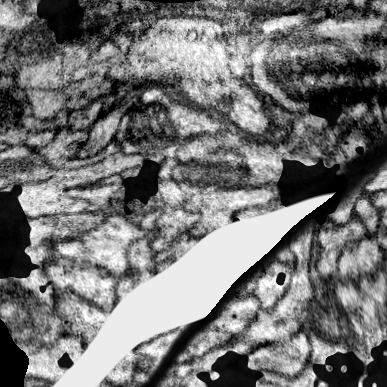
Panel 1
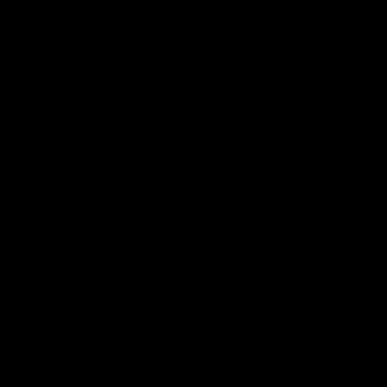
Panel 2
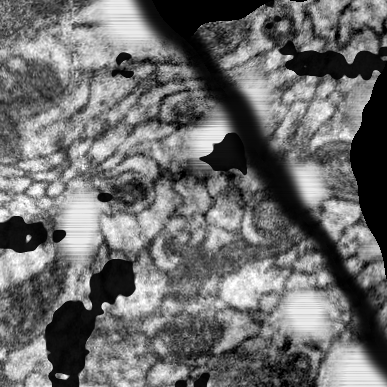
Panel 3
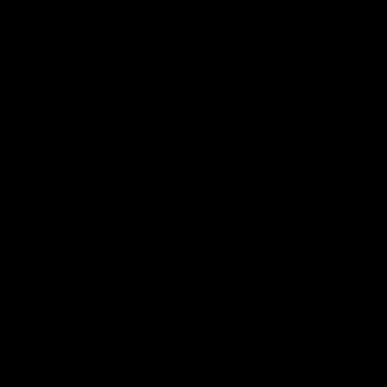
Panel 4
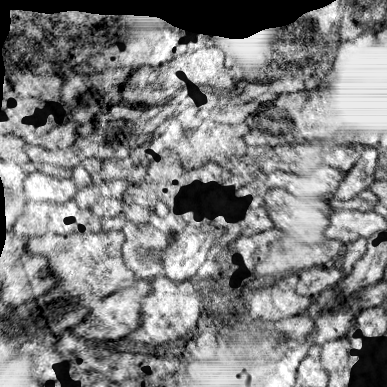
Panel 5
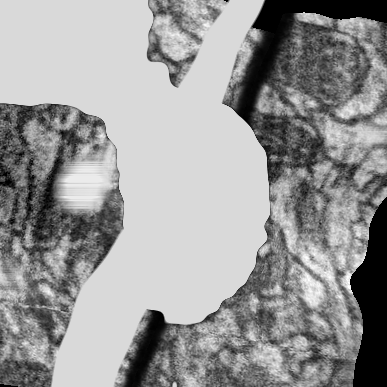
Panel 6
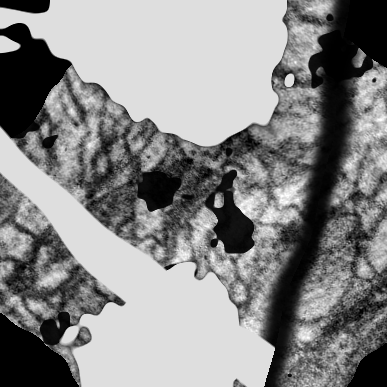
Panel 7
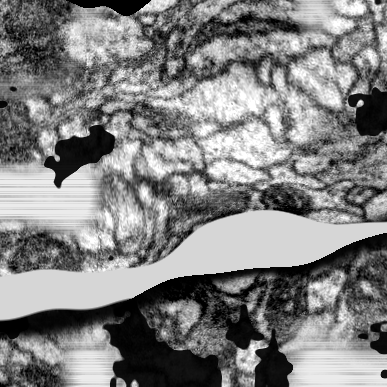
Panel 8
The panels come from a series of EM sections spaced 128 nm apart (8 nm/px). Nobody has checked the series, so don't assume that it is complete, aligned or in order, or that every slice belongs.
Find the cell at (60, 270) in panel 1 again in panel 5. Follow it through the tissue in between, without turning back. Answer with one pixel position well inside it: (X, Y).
(117, 317)

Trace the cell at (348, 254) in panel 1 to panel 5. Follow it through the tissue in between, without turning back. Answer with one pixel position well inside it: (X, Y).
(370, 326)

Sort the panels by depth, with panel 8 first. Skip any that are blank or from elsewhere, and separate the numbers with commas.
8, 6, 3, 5, 7, 1

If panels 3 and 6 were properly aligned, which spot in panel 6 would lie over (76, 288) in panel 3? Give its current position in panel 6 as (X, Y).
(212, 341)

